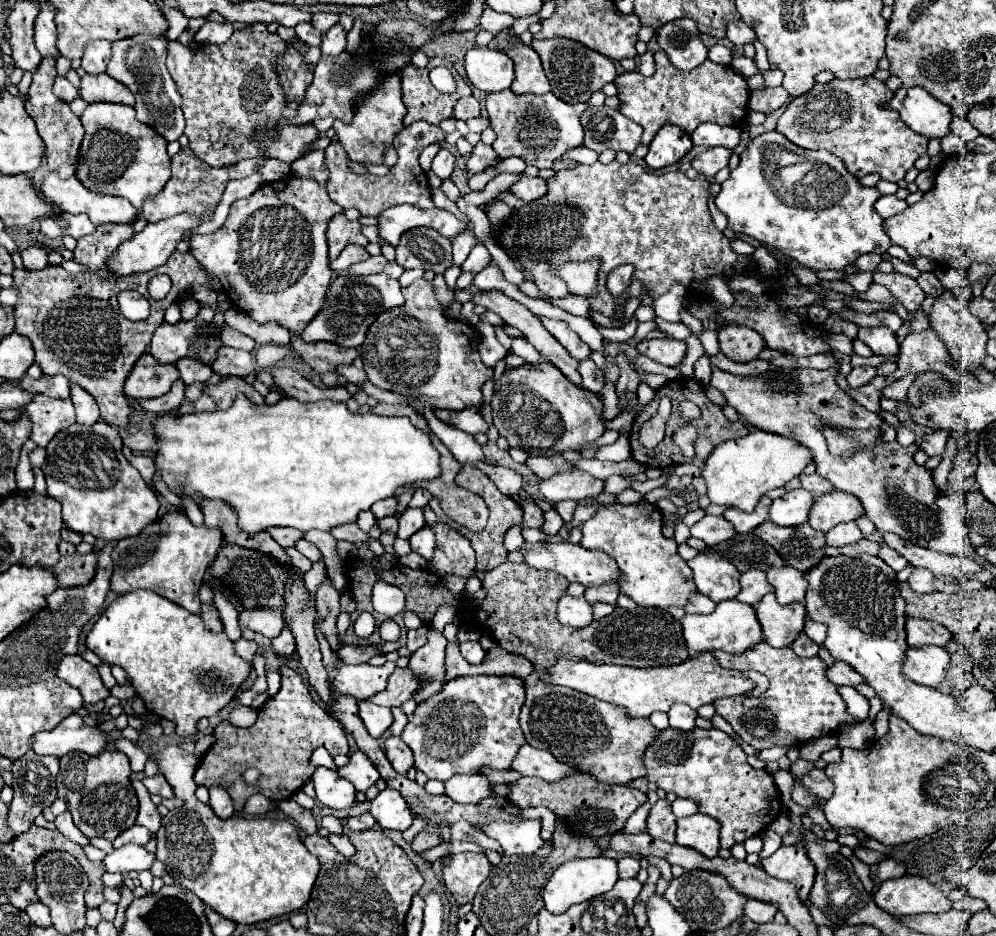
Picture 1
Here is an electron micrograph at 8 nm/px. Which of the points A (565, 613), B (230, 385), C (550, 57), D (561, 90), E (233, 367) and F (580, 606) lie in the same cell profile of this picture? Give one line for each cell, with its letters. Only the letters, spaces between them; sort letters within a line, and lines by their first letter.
A F
B
C D
E

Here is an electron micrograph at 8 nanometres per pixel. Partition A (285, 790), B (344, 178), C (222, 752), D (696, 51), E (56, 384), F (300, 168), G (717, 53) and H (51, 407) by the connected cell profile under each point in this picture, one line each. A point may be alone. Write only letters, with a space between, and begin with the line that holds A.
A C
B
D
E
F
G
H

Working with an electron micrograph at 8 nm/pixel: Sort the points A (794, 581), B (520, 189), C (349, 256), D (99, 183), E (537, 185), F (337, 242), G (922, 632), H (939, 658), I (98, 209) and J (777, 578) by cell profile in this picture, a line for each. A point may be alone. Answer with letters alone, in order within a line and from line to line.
A J
B E
C
D
F
G
H
I

